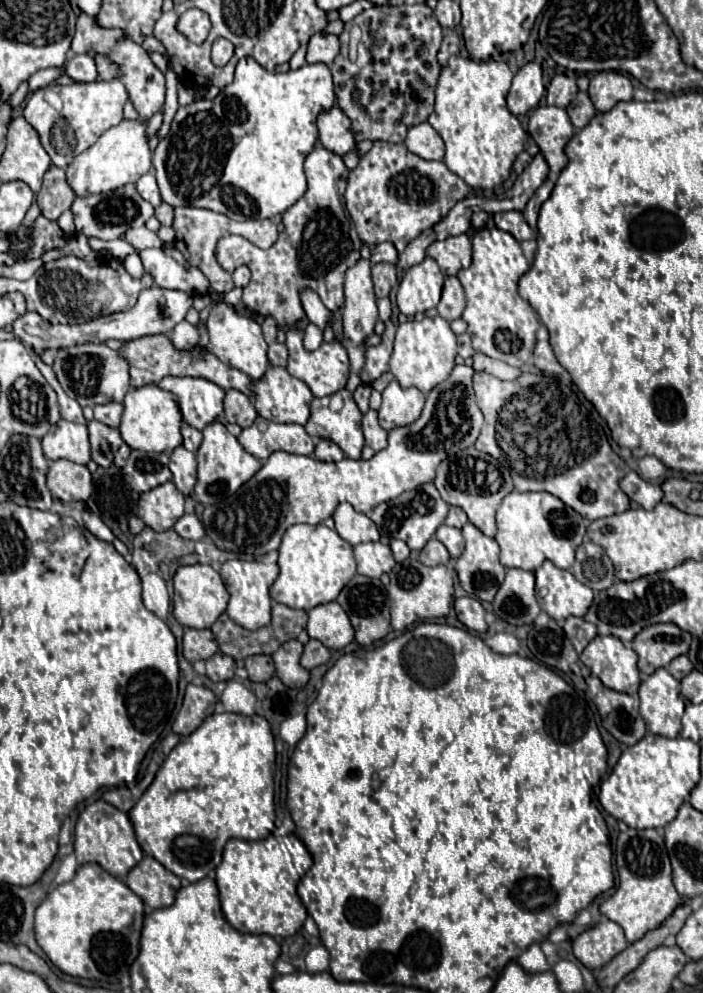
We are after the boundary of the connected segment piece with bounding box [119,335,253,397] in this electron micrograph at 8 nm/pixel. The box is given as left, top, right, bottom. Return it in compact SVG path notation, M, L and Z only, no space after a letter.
M155 335L155 337L143 337L143 339L137 339L137 341L129 341L129 343L123 343L123 349L119 351L131 365L131 385L133 387L141 387L141 385L147 385L147 383L157 383L159 379L167 377L167 375L189 375L189 377L205 377L213 383L217 383L221 389L237 389L249 397L253 397L253 389L251 389L251 377L237 371L237 369L231 369L227 367L225 363L221 363L211 351L203 349L193 349L193 351L177 351L173 349L173 345L169 343L169 337L167 335Z

